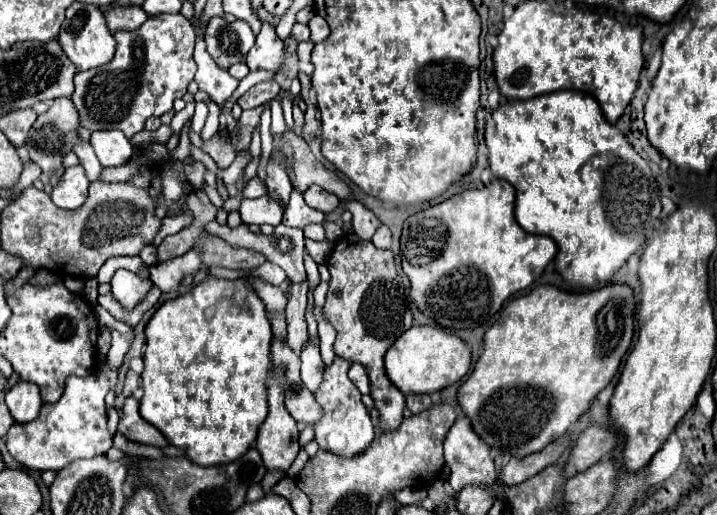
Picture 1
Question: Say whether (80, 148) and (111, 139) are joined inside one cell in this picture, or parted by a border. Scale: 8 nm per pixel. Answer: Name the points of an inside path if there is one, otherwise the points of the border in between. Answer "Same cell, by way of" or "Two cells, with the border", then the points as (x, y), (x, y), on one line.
Two cells, with the border (90, 142), (91, 146), (94, 148), (97, 158), (99, 159), (99, 162), (101, 163), (102, 168)

